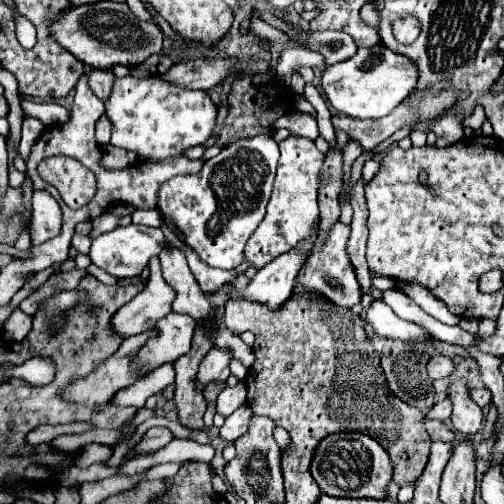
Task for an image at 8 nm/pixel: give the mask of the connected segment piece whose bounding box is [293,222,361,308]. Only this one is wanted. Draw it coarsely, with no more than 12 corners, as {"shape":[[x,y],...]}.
{"shape":[[349,226],[313,242],[293,296],[317,292],[353,308],[361,288],[345,252]]}

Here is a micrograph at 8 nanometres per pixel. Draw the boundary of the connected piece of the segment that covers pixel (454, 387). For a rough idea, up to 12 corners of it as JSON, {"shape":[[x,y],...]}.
{"shape":[[465,380],[451,384],[455,432],[471,440],[481,430],[481,408]]}

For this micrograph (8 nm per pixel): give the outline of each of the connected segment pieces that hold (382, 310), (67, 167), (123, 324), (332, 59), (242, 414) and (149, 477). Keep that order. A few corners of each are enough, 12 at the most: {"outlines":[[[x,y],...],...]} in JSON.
{"outlines":[[[375,300],[365,322],[379,336],[421,342],[421,326],[401,320],[385,302]],[[52,156],[37,167],[69,208],[95,196],[95,176],[81,162]],[[149,260],[147,286],[111,318],[111,332],[129,338],[171,312],[173,290],[159,260]],[[291,24],[289,40],[319,52],[325,66],[349,60],[357,46],[337,30],[303,30]],[[247,404],[223,424],[221,438],[235,442],[249,428],[253,412]],[[166,463],[151,468],[144,481],[171,478],[183,463]]]}

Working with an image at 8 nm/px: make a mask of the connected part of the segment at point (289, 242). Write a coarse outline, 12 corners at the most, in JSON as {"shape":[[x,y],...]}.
{"shape":[[295,134],[265,220],[245,246],[257,270],[311,240],[325,156]]}

